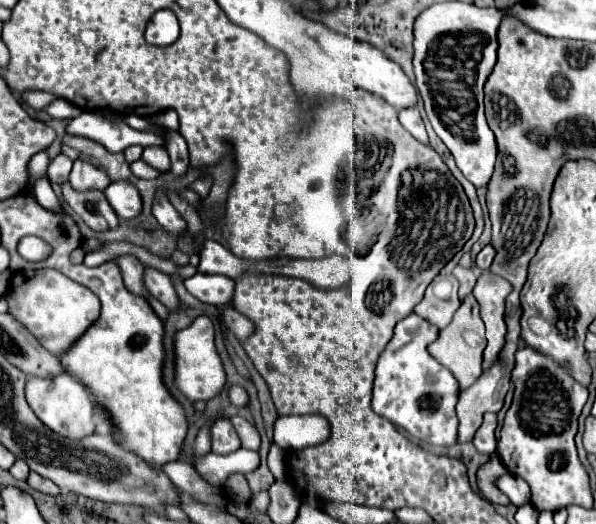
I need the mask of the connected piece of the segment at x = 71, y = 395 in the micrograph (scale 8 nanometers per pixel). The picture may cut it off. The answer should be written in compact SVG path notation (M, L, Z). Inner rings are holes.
M68 373L54 375L50 379L38 379L38 377L28 377L26 381L26 401L36 413L36 417L54 433L68 437L68 439L82 439L90 433L94 433L94 423L92 423L92 411L94 403L90 401L88 391L84 389L82 383L78 383L74 377Z

